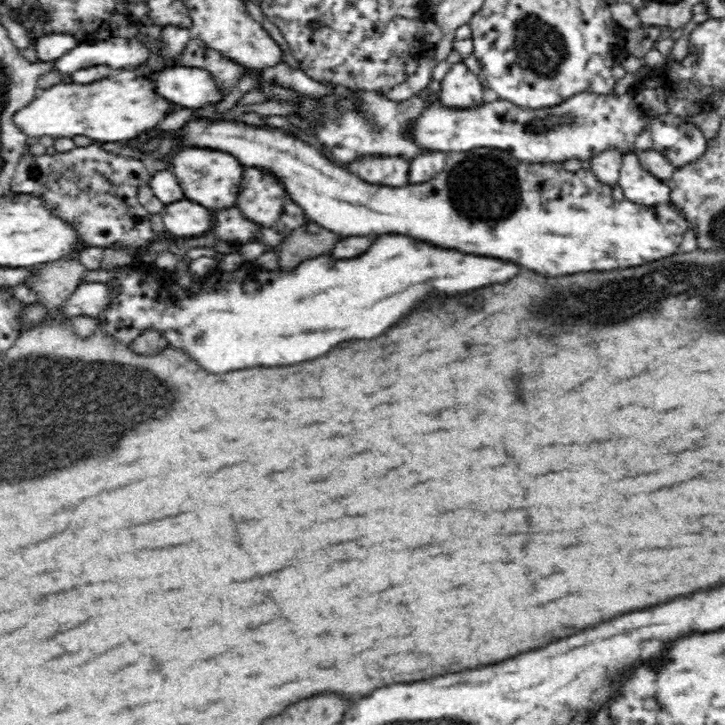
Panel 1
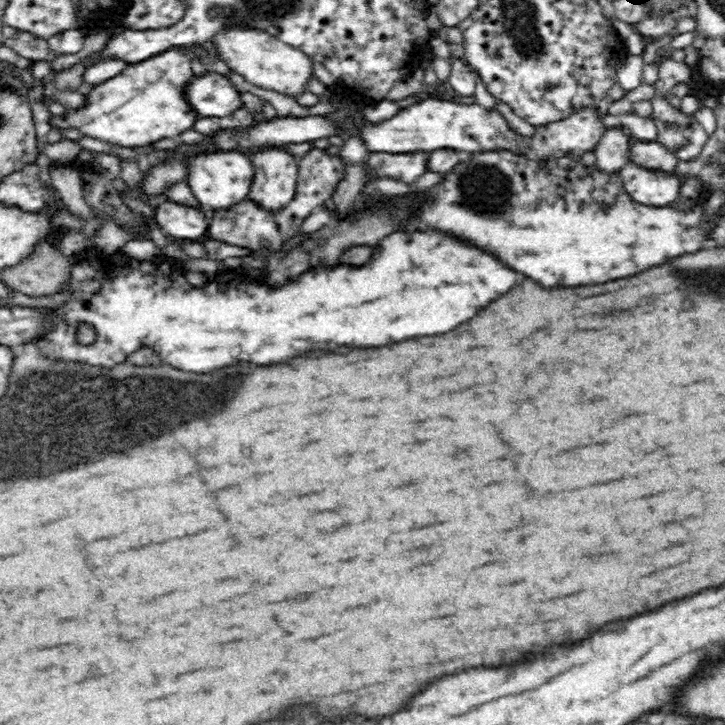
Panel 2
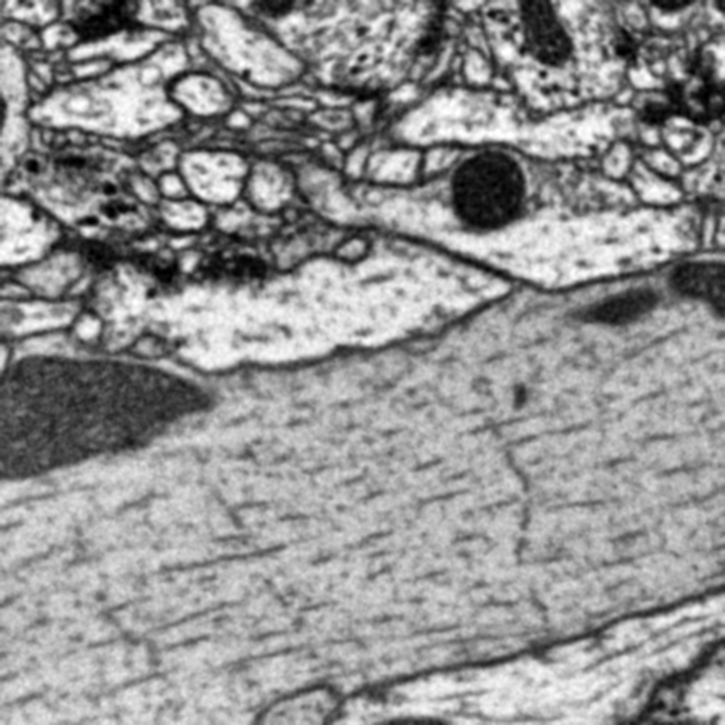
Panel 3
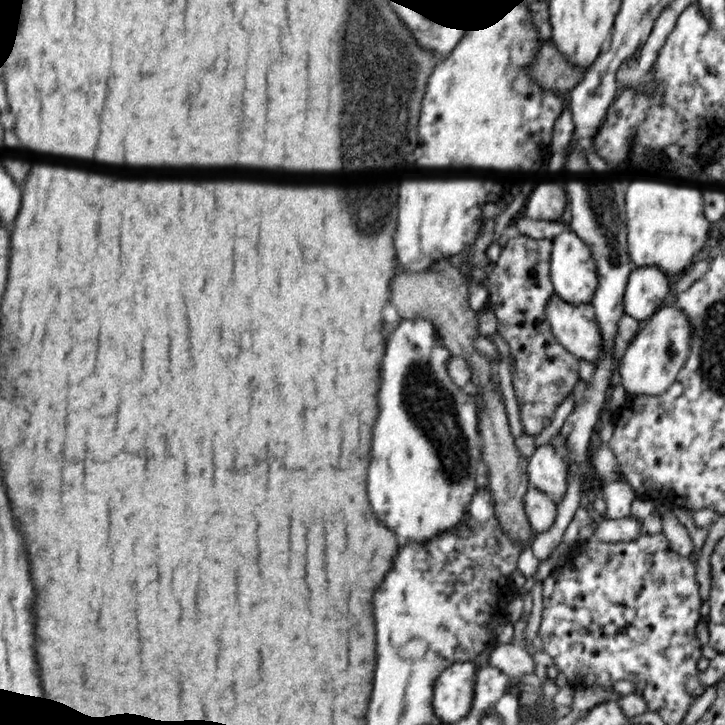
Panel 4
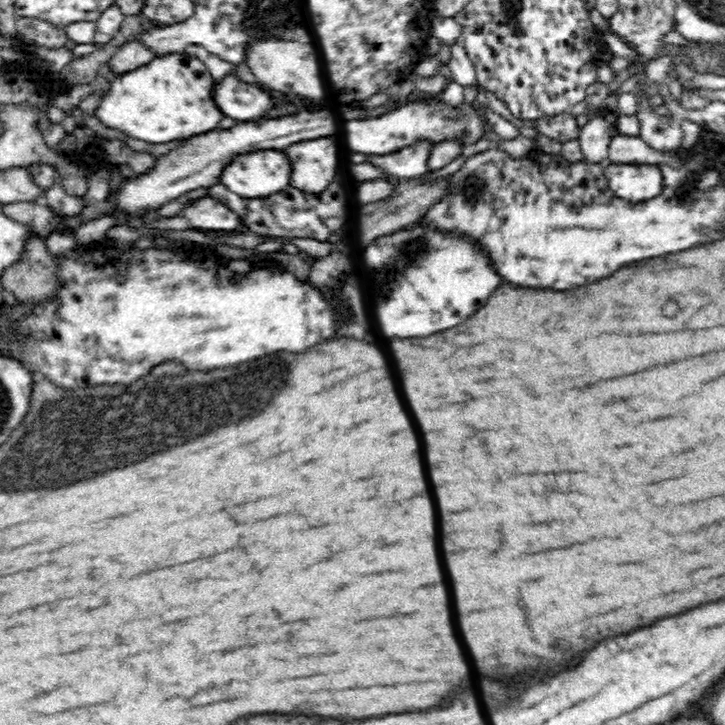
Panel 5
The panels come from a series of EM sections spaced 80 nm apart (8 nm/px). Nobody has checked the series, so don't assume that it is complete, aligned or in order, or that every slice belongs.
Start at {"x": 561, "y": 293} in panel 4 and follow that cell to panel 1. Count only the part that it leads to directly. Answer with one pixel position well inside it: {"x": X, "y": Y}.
{"x": 207, "y": 177}

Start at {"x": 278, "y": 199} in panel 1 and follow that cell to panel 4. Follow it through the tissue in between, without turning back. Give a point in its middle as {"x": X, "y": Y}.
{"x": 577, "y": 329}

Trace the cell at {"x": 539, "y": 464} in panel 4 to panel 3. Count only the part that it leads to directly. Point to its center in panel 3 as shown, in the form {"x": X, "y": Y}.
{"x": 385, "y": 166}

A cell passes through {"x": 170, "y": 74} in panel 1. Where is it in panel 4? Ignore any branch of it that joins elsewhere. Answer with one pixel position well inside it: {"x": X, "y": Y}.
{"x": 645, "y": 289}

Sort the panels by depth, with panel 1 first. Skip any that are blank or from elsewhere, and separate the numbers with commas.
1, 3, 2, 5, 4

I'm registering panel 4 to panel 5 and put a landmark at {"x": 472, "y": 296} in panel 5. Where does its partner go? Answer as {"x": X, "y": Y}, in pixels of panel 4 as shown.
{"x": 397, "y": 502}

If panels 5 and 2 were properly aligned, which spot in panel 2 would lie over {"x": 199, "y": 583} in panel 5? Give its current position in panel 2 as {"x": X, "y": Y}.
{"x": 198, "y": 589}

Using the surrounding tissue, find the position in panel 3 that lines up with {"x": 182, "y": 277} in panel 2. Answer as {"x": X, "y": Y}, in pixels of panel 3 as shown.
{"x": 184, "y": 270}

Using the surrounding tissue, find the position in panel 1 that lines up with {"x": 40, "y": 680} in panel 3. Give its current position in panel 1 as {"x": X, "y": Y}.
{"x": 42, "y": 680}

